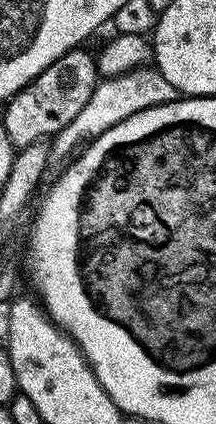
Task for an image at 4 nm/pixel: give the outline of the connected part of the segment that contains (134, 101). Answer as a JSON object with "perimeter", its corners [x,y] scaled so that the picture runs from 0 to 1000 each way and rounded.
{"perimeter":[[[653,158],[620,172],[463,189],[375,269],[356,271],[319,297],[292,300],[282,309],[231,325],[218,342],[222,373],[255,380],[255,375],[292,375],[319,363],[333,368],[352,358],[347,340],[384,328],[403,333],[449,325],[505,300],[532,297],[593,278],[597,271],[681,257],[694,248],[750,248],[759,241],[796,236],[801,224],[787,212],[736,215],[718,196],[718,191],[727,193],[722,182],[722,170],[704,160]]]}

